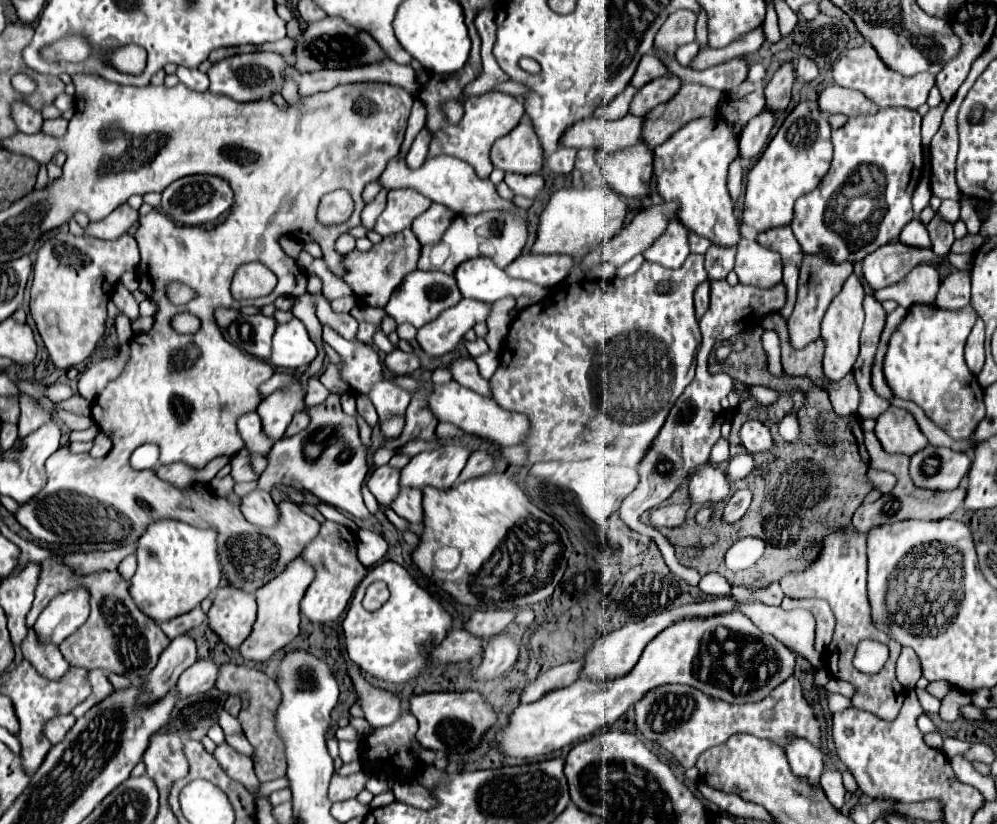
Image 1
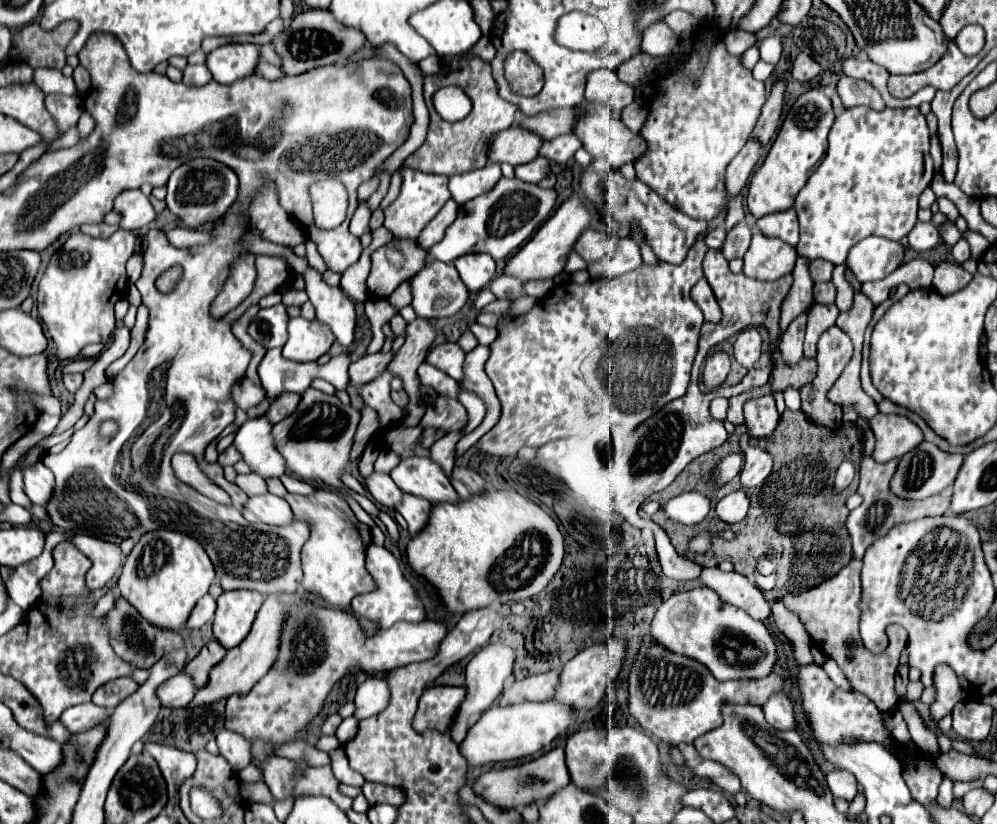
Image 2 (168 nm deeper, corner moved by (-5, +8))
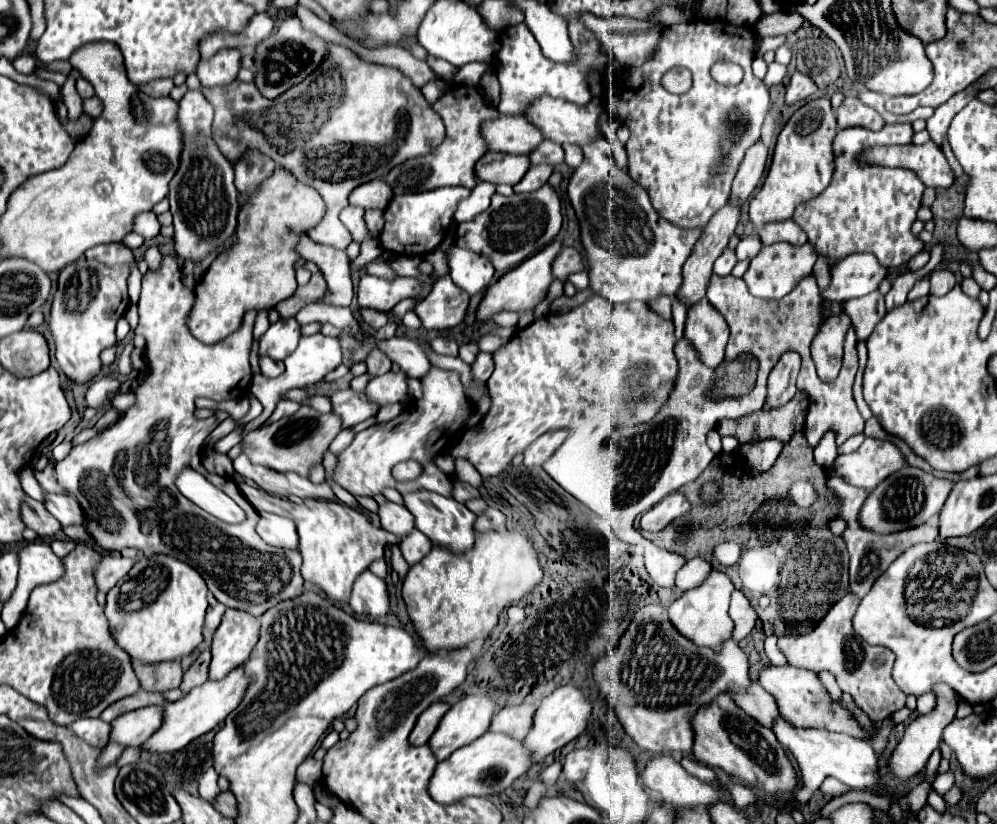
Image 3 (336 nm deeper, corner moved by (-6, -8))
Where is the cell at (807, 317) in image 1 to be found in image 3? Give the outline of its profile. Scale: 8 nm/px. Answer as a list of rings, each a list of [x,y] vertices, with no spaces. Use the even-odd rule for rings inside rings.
[[[786,352],[780,362],[774,366],[768,378],[768,398],[766,408],[776,408],[792,400],[796,394],[796,376],[800,372],[800,354],[798,352]]]

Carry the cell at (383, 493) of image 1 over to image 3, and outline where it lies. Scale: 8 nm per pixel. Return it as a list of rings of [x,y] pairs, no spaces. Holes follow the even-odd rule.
[[[384,502],[378,508],[378,516],[380,516],[382,528],[396,534],[396,536],[406,536],[414,528],[412,514],[402,504]]]

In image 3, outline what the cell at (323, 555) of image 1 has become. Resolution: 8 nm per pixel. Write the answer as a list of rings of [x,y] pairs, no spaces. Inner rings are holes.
[[[272,498],[272,512],[278,516],[286,516],[296,524],[302,552],[302,578],[308,584],[318,586],[328,598],[348,604],[352,594],[352,584],[356,582],[356,576],[360,572],[368,570],[370,562],[384,556],[384,546],[388,542],[394,542],[396,536],[376,528],[362,512],[336,502],[336,500],[314,500],[308,498],[302,504],[294,504],[286,498]]]

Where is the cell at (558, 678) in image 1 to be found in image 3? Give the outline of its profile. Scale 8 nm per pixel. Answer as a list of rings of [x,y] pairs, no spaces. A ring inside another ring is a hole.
[[[536,704],[506,706],[492,716],[490,730],[504,732],[516,740],[524,740],[532,728],[532,714],[536,714]]]

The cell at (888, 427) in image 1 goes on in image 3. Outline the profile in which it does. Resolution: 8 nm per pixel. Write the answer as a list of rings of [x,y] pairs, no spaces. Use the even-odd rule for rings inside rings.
[[[866,438],[856,452],[838,456],[830,472],[846,476],[850,484],[874,490],[904,464],[904,454],[896,444],[878,438]]]

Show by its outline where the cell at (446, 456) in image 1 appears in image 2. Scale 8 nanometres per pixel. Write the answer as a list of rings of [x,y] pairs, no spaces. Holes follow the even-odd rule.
[[[411,456],[411,458],[403,460],[391,472],[391,478],[403,492],[425,498],[431,504],[439,504],[439,502],[457,504],[459,502],[459,496],[457,496],[455,488],[451,486],[451,480],[429,458]]]

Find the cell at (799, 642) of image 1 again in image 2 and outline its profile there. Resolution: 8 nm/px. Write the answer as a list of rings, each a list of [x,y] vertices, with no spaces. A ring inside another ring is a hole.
[[[717,566],[711,568],[701,568],[699,580],[713,588],[725,602],[745,610],[747,614],[751,614],[755,620],[765,622],[767,616],[771,614],[771,606],[769,602],[763,598],[763,592],[743,574],[737,572],[721,572]]]

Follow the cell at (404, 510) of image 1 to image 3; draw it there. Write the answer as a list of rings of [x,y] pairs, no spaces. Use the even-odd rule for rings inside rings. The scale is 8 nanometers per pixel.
[[[412,530],[408,536],[402,538],[400,542],[400,550],[402,550],[402,556],[404,560],[412,566],[416,562],[420,562],[432,548],[432,542],[428,540],[428,536],[424,536],[422,532],[416,532]]]

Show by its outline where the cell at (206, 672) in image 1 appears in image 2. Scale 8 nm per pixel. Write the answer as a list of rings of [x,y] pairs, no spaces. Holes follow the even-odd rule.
[[[177,674],[159,686],[155,696],[165,708],[185,708],[195,696],[195,686],[189,674]]]

